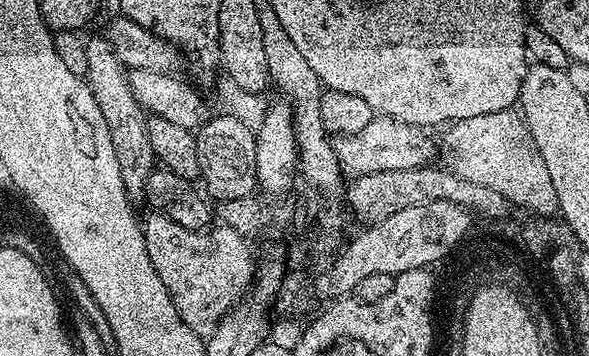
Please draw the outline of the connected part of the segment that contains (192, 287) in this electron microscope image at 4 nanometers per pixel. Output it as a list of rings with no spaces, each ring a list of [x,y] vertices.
[[[151,211],[148,214],[147,221],[145,217],[142,226],[149,259],[157,275],[161,275],[161,283],[165,283],[165,291],[173,299],[173,307],[177,307],[181,320],[197,336],[206,339],[219,326],[223,317],[243,300],[253,284],[257,257],[251,254],[252,242],[233,228],[220,223],[215,225],[216,229],[186,229],[181,227],[181,223],[173,223],[173,219],[169,219],[163,213]]]

